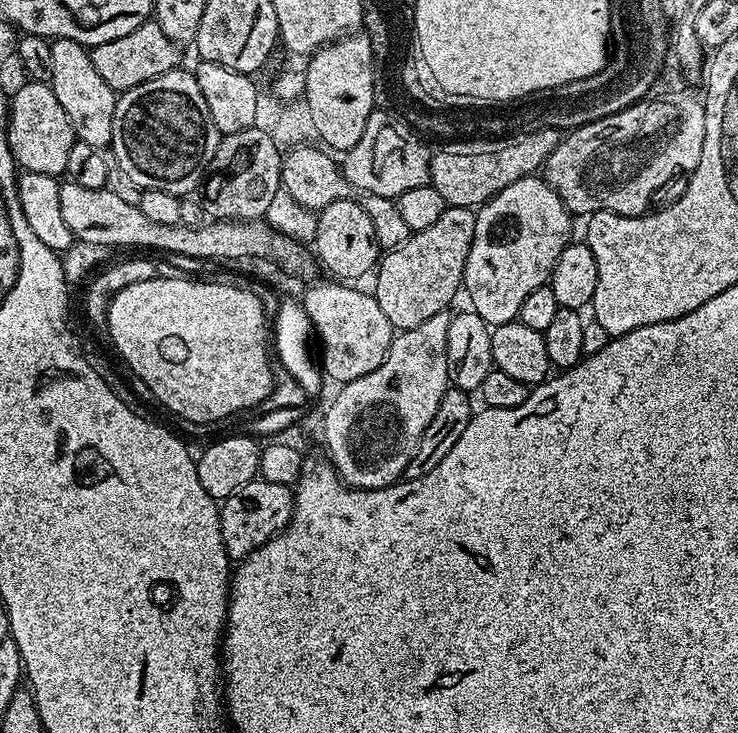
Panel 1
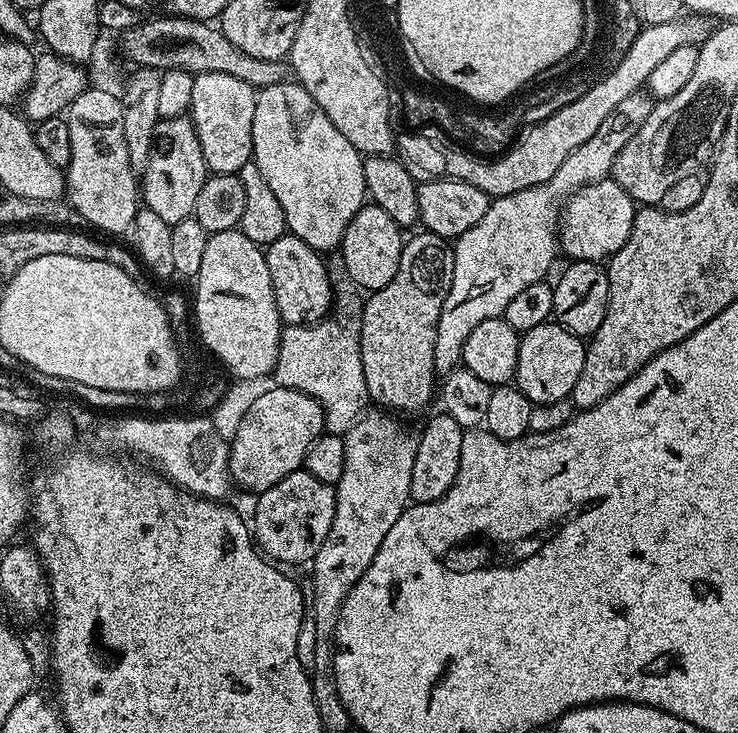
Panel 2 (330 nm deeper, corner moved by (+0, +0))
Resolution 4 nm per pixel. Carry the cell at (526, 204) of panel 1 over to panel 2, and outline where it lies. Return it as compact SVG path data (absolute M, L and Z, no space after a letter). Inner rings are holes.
M611 178L600 180L597 184L588 184L580 189L579 193L571 197L570 202L565 203L560 217L560 227L558 229L558 244L568 258L572 260L594 260L597 262L607 261L622 246L626 246L626 238L630 238L630 230L634 226L634 218L638 211L638 205L635 200L630 198L622 186Z

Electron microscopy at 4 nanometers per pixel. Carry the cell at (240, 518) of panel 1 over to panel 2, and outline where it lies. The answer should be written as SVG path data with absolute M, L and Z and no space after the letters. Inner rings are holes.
M301 470L282 478L282 482L259 493L255 500L256 513L250 516L250 528L259 551L265 557L281 565L307 565L318 550L322 550L322 542L326 542L326 534L330 534L334 522L336 490L333 485L318 482L314 474Z

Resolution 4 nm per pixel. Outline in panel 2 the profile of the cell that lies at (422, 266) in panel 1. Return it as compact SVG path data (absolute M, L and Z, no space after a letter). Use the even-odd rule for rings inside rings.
M420 230L417 236L409 235L404 241L402 258L398 258L398 274L394 274L394 278L382 290L371 293L364 301L360 342L362 369L371 403L381 409L396 414L420 412L434 400L438 388L438 373L434 362L436 323L442 314L442 302L446 302L446 294L452 285L452 253L449 241L438 234Z

